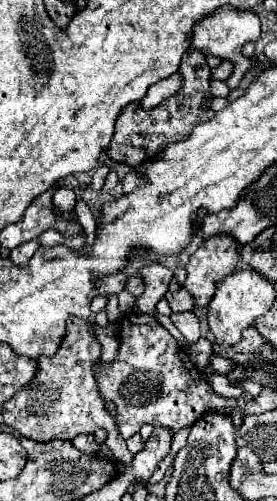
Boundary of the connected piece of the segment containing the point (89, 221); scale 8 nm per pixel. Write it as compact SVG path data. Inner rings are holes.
M81 200L76 202L74 210L78 216L79 223L85 231L88 231L87 242L85 242L84 246L85 248L91 248L96 238L96 217L93 215L90 208Z

